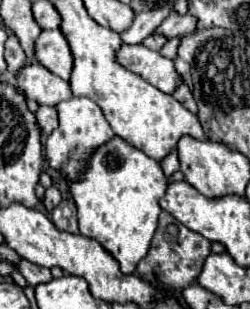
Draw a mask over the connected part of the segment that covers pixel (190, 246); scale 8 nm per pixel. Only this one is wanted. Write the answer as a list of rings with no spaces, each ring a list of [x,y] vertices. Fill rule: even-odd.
[[[160,212],[160,220],[158,220],[158,230],[152,238],[152,246],[146,254],[146,258],[142,258],[142,262],[138,264],[136,268],[136,274],[152,284],[162,284],[166,288],[174,288],[174,290],[182,290],[190,284],[196,282],[196,278],[200,276],[202,272],[202,266],[204,266],[204,260],[208,258],[210,254],[210,242],[198,234],[198,232],[192,232],[188,230],[186,226],[178,224],[168,212]],[[170,224],[176,224],[178,226],[178,236],[176,238],[168,238],[166,236],[166,228]]]

